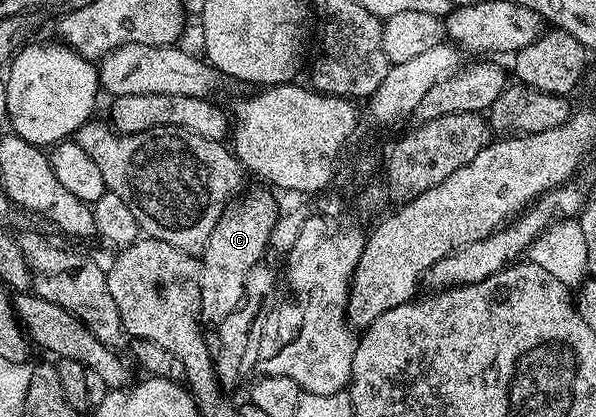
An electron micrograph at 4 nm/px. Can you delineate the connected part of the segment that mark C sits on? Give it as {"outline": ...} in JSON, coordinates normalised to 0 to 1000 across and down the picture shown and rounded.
{"outline":[[[424,453],[413,482],[399,480],[386,489],[367,535],[361,540],[361,554],[347,573],[344,600],[334,609],[337,765],[346,782],[371,779],[374,765],[381,765],[381,755],[388,755],[388,746],[398,741],[408,712],[408,688],[414,679],[414,650],[440,633],[443,616],[438,614],[443,612],[445,597],[448,607],[453,595],[468,499],[465,501],[463,477],[450,463],[453,456],[445,453]]]}

